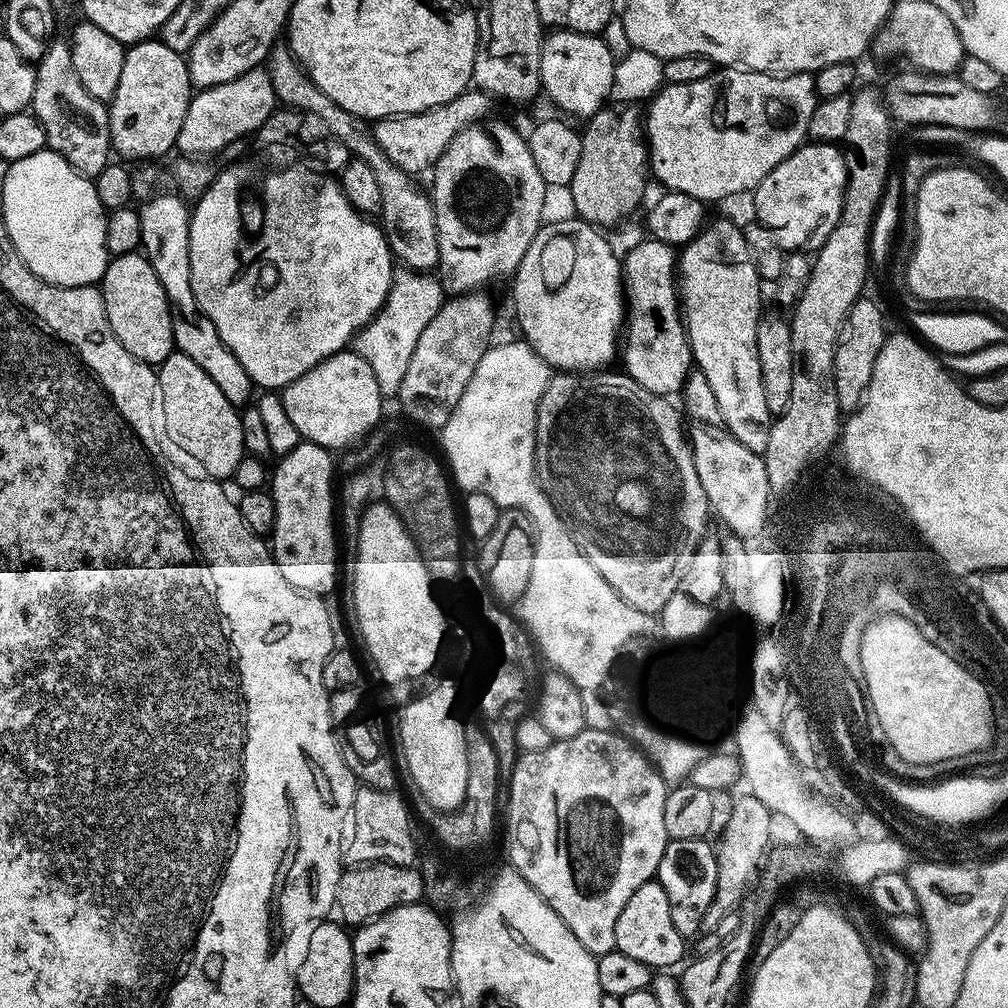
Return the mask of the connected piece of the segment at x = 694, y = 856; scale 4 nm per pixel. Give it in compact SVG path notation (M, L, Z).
M707 839L669 840L655 874L655 879L660 881L662 890L666 890L666 898L670 898L670 918L674 918L678 934L686 938L695 937L700 932L702 918L710 902L714 902L718 870L713 845L708 843Z

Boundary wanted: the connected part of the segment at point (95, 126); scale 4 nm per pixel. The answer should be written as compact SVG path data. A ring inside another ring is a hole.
M53 39L46 54L38 61L30 111L44 127L47 147L61 155L82 175L94 178L110 163L113 151L112 135L108 129L108 104L94 98L86 86L82 86L78 70L74 70L71 43L60 39Z

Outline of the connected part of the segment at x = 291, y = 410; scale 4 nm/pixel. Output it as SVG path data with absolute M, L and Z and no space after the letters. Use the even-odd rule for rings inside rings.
M353 350L336 352L318 362L318 366L306 370L302 378L282 389L282 399L286 415L294 422L301 438L328 449L332 454L367 441L382 424L380 415L386 403L374 370Z

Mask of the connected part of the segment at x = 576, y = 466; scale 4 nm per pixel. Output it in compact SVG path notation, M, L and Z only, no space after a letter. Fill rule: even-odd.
M597 370L595 372L562 372L557 371L555 375L551 377L546 386L546 390L542 394L542 398L538 402L538 410L536 411L536 480L540 483L540 489L546 494L546 498L550 498L550 502L554 506L554 510L562 518L564 523L564 528L572 537L574 542L582 550L582 554L586 554L586 558L590 562L590 566L594 566L594 570L598 570L598 574L602 574L602 578L606 578L606 582L610 582L610 586L614 586L616 593L620 595L626 602L630 602L630 606L634 606L634 610L642 610L649 614L659 614L663 607L666 606L666 602L669 601L670 596L678 588L682 576L686 573L687 566L690 562L691 556L694 554L697 546L700 544L701 540L706 536L706 530L704 526L710 519L710 509L708 505L708 500L705 490L702 490L702 485L698 480L698 473L694 468L694 458L692 457L692 446L689 443L689 437L686 435L686 426L680 421L682 419L681 413L678 411L676 413L676 408L671 403L671 399L665 398L663 396L656 396L650 390L646 390L642 386L638 386L634 382L634 378L630 378L623 371L617 370L617 372L612 372L613 370Z

